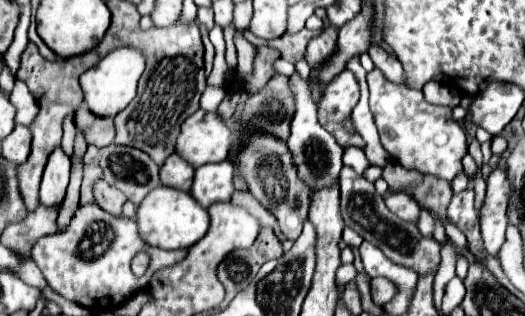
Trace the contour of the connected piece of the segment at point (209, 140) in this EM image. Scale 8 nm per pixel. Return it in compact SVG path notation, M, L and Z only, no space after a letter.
M198 109L184 121L176 141L176 153L194 169L206 163L220 163L228 157L232 131L216 113Z

